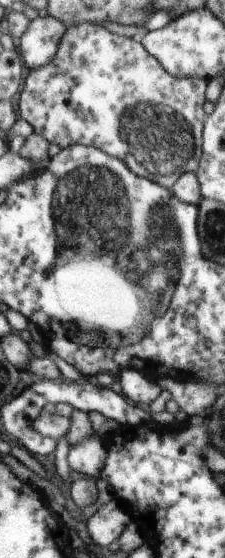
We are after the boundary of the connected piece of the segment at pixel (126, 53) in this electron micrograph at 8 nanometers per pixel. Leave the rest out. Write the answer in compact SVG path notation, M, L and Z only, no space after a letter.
M88 22L75 24L71 28L66 28L61 36L57 50L47 64L41 68L30 70L24 81L24 88L18 95L18 110L21 118L27 120L34 128L34 133L44 138L48 144L55 144L60 149L68 146L87 145L102 149L109 156L123 161L127 168L137 176L149 178L157 182L159 186L169 189L185 172L195 172L199 164L199 146L201 146L201 124L203 124L203 100L205 100L205 80L203 78L175 78L171 73L155 60L154 56L143 48L138 38L119 36L118 34L107 31L103 26Z

